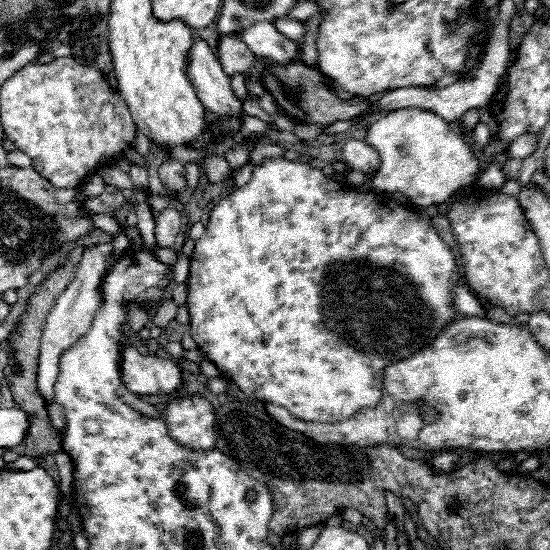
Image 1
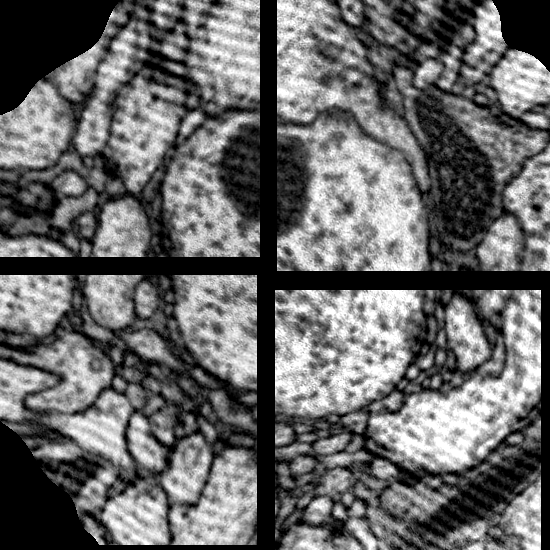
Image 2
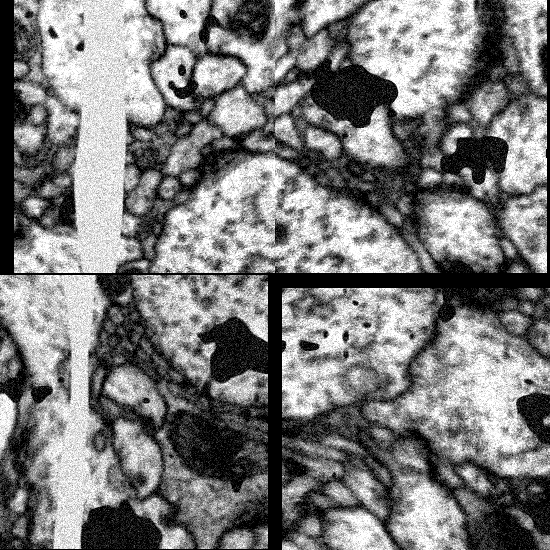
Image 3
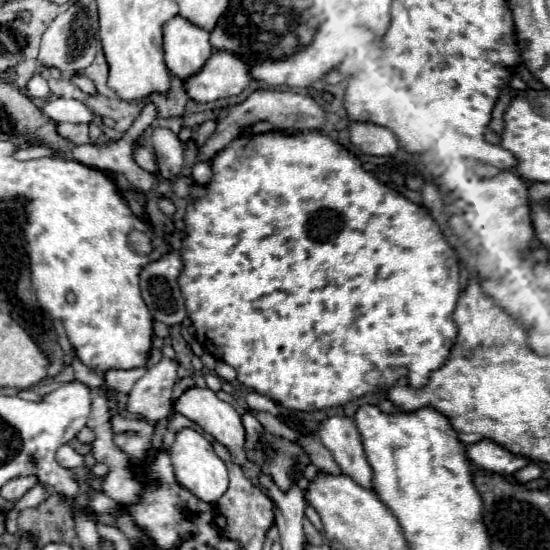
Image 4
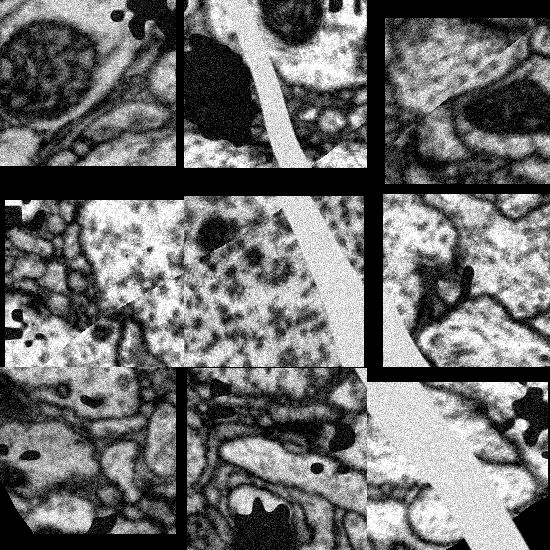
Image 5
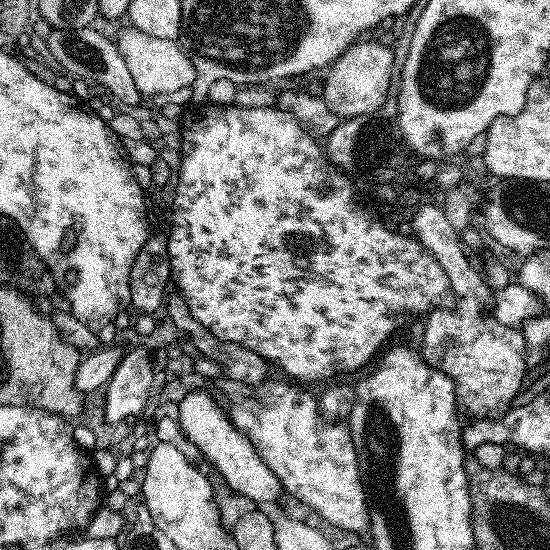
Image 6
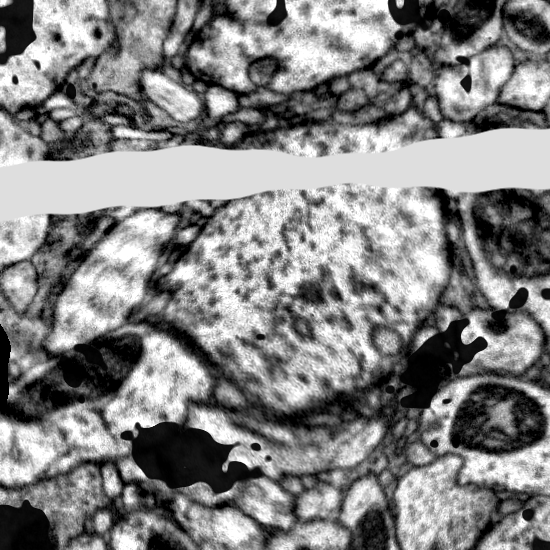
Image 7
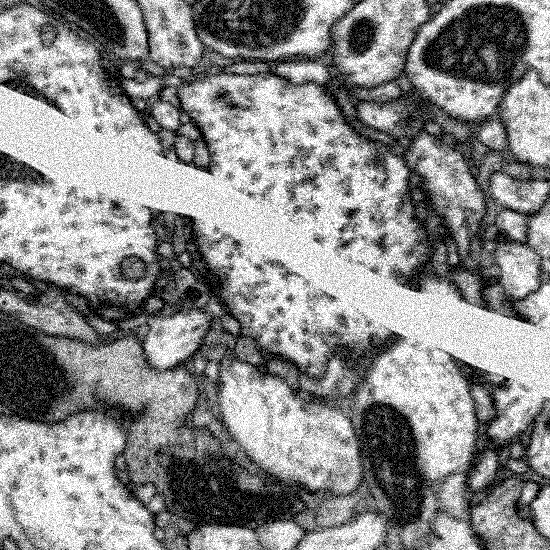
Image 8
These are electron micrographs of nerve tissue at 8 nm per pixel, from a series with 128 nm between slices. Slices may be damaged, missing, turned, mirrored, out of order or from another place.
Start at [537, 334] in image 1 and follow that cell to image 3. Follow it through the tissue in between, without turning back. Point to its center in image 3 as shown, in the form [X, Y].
[516, 323]

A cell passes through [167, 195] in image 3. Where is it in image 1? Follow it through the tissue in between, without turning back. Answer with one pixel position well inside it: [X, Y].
[215, 170]

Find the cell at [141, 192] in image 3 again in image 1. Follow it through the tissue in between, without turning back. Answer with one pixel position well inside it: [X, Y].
[168, 227]

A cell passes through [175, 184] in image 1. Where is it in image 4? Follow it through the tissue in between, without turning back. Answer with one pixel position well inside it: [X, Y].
[147, 161]

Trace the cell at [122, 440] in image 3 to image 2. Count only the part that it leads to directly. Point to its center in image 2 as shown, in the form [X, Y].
[498, 256]

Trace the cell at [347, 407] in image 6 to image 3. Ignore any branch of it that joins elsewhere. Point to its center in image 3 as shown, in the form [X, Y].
[363, 483]

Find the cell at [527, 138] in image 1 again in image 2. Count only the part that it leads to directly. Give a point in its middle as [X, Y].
[70, 182]

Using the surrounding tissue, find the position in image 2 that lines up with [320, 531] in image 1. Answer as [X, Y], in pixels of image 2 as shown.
[513, 109]

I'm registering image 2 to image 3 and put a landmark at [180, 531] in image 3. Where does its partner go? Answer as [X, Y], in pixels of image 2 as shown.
[547, 165]

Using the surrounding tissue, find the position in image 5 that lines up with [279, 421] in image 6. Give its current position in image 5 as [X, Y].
[315, 430]

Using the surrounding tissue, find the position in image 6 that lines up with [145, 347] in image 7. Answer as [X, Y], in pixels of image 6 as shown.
[376, 384]

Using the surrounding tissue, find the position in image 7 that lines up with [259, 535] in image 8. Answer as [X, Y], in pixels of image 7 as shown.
[28, 261]

